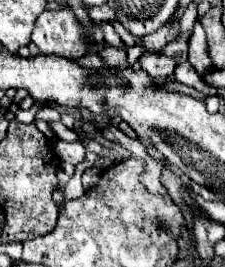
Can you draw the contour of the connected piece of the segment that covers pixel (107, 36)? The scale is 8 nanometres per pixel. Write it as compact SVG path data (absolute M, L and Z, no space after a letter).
M102 22L100 26L102 26L102 30L104 30L104 40L106 40L110 46L116 46L116 48L122 48L122 50L128 48L128 46L120 40L120 36L114 32L114 28L112 28L110 22Z

